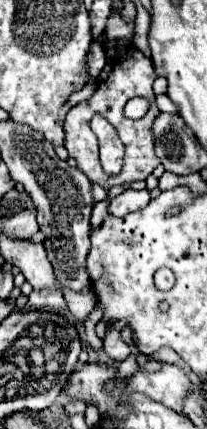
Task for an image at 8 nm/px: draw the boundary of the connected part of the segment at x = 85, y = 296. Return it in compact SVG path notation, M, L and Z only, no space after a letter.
M62 287L62 291L70 314L79 321L85 321L96 304L93 289L88 287L88 291L75 292Z

